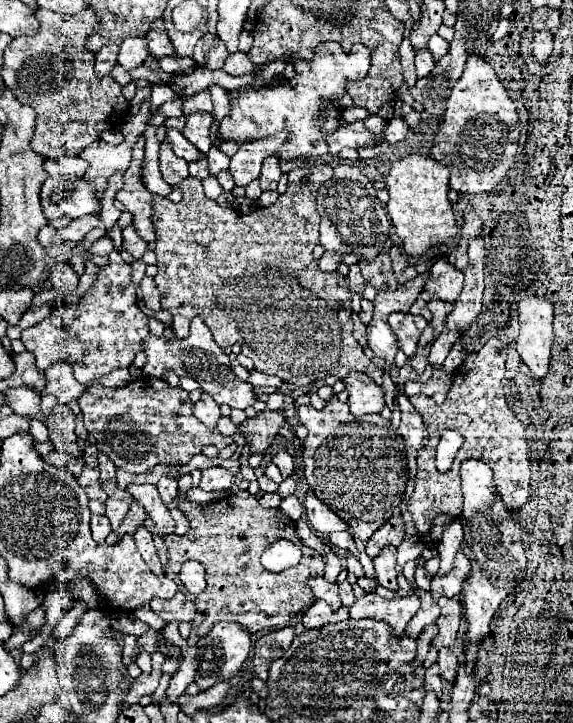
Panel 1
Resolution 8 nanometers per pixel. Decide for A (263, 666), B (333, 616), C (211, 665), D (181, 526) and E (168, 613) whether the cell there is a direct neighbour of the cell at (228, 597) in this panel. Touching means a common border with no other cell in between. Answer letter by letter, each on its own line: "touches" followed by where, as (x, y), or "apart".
A: touches (282, 627)
B: touches (306, 609)
C: touches (220, 621)
D: touches (187, 521)
E: touches (191, 601)

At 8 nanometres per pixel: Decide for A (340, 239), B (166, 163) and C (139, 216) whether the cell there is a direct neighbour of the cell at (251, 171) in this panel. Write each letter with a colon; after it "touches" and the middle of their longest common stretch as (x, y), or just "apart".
A: apart
B: apart
C: apart

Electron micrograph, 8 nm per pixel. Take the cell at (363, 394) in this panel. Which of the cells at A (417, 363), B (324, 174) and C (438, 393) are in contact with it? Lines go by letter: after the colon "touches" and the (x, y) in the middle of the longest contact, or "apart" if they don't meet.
A: apart
B: touches (363, 373)
C: apart

